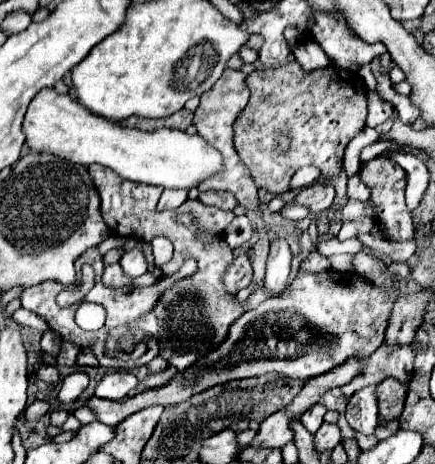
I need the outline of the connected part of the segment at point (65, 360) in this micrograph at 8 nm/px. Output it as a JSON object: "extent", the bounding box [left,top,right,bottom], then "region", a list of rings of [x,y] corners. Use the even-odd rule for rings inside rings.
{"extent":[57,342,80,366],"region":[[[70,342],[62,344],[61,352],[57,356],[57,363],[62,366],[71,366],[76,363],[80,348]]]}

